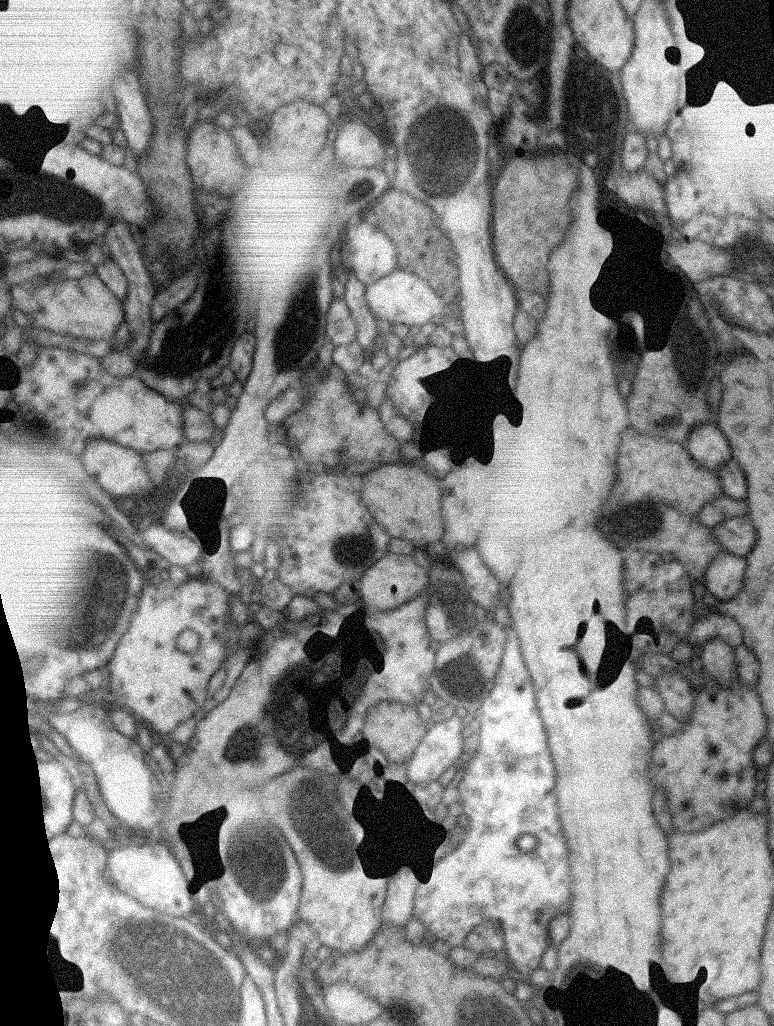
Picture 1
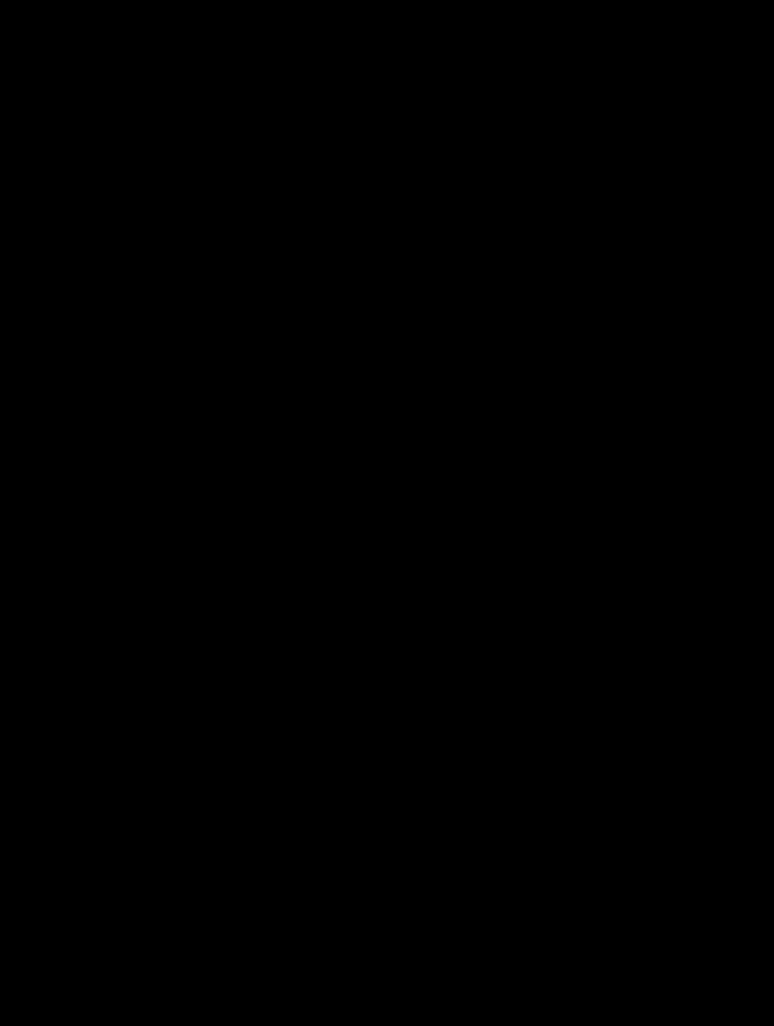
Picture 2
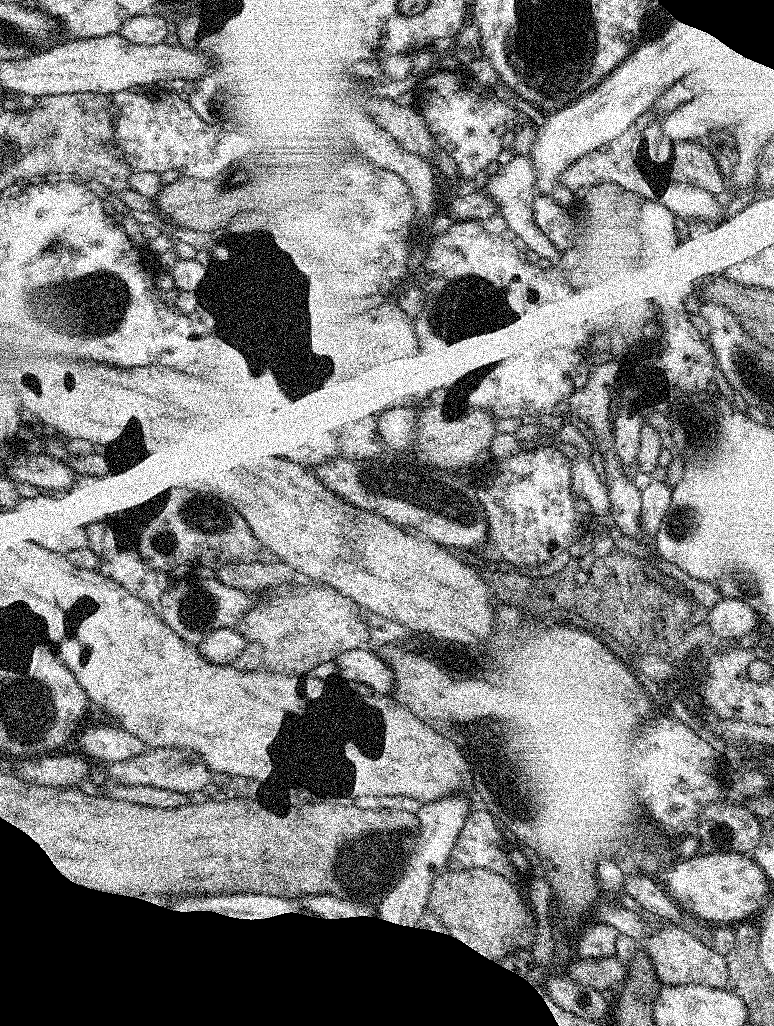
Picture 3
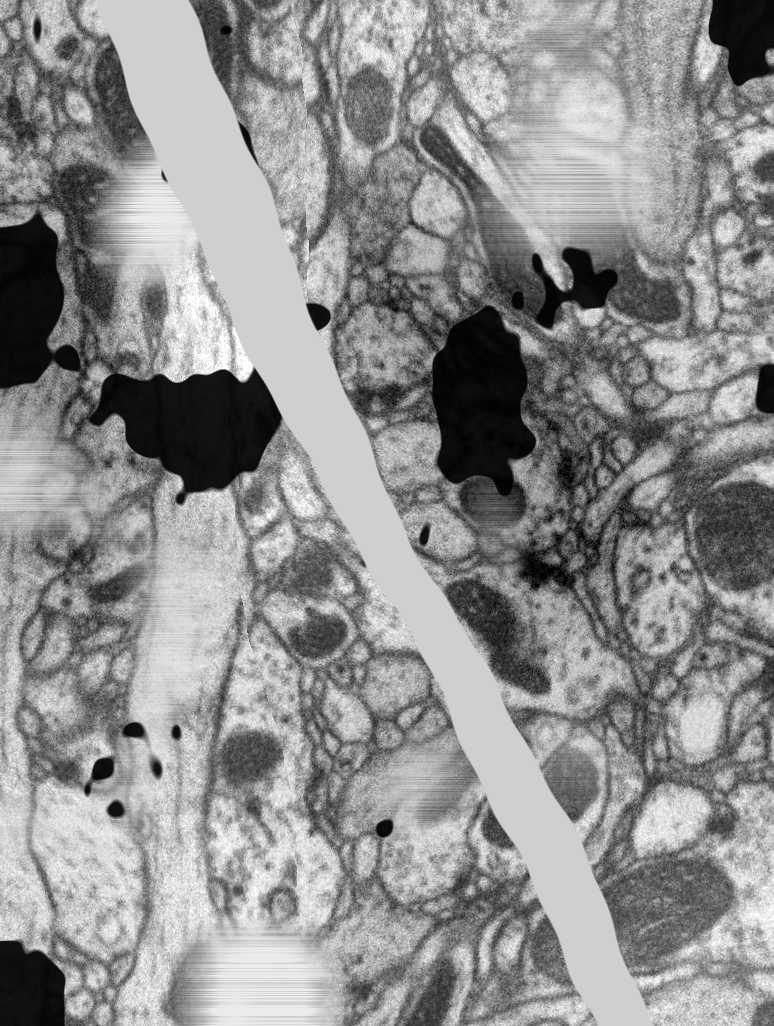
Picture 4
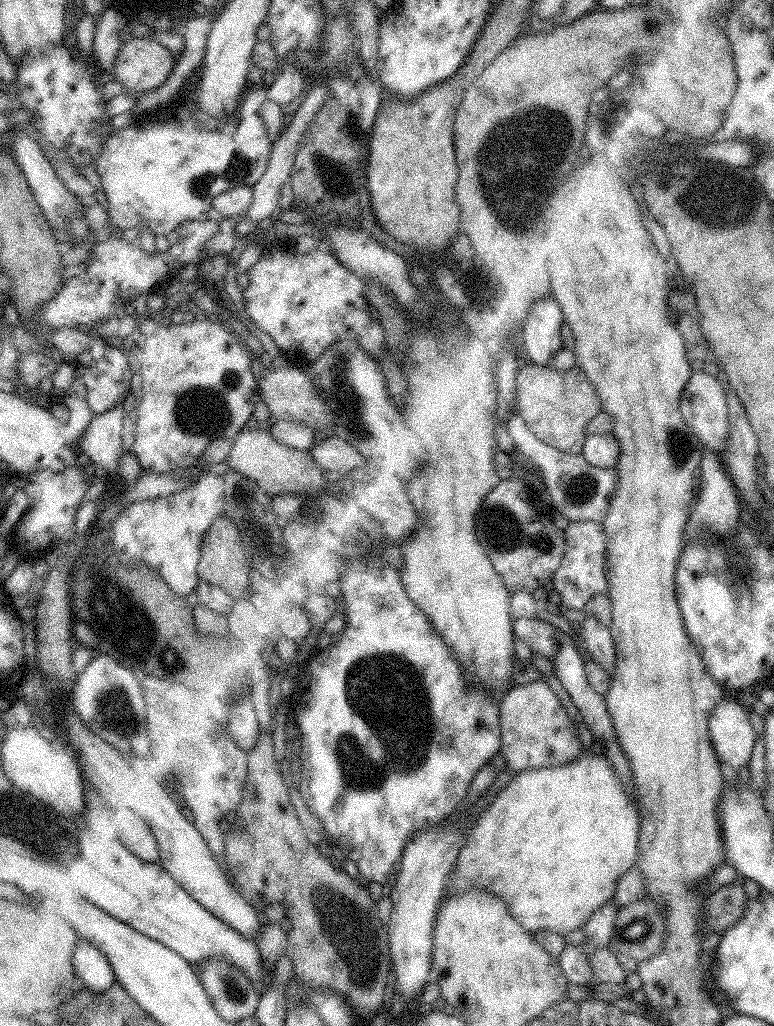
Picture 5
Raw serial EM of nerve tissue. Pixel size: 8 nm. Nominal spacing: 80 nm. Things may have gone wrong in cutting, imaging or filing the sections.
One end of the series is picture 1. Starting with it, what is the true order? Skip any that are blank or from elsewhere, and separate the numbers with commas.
1, 4, 3, 5

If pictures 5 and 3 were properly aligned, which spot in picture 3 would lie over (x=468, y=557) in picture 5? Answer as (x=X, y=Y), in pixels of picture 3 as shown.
(x=176, y=437)

